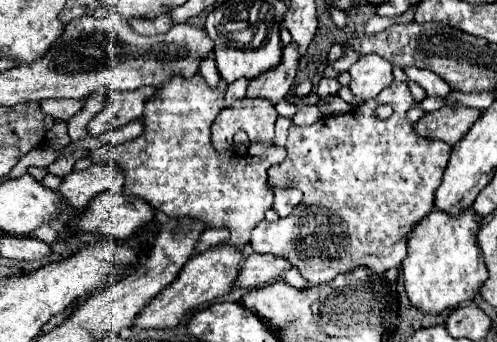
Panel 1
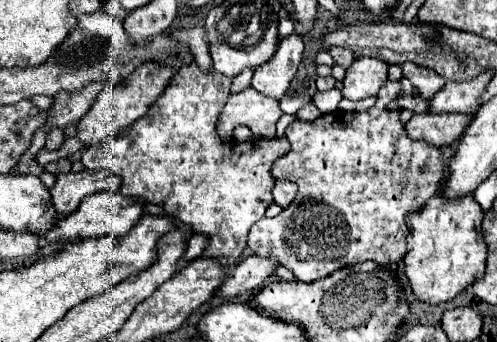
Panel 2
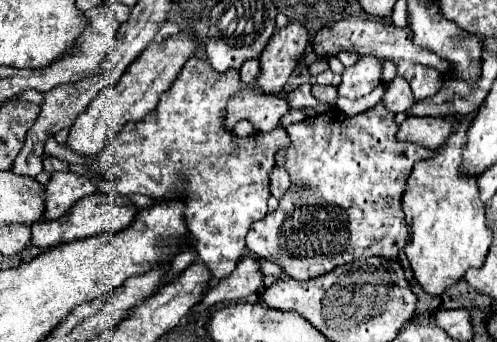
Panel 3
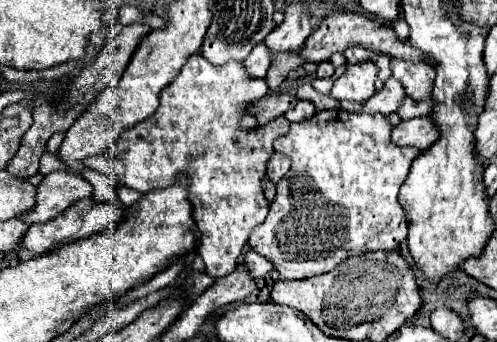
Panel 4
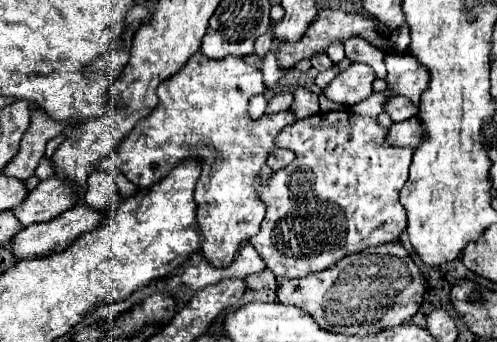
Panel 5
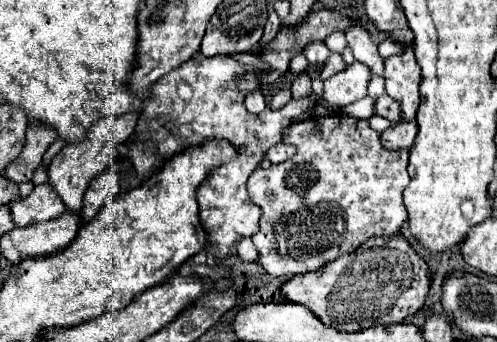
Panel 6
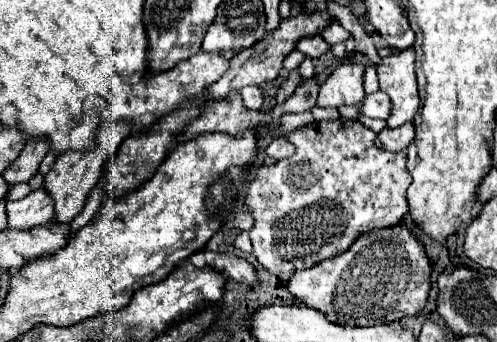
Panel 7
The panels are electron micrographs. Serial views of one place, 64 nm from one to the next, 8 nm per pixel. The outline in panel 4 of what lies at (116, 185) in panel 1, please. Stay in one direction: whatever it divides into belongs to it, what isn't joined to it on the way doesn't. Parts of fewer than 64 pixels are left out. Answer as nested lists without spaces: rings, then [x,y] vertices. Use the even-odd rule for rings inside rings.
[[[52,172],[38,186],[34,210],[20,216],[20,220],[24,220],[26,224],[48,222],[58,214],[62,214],[70,204],[90,196],[92,186],[82,176],[74,172]]]

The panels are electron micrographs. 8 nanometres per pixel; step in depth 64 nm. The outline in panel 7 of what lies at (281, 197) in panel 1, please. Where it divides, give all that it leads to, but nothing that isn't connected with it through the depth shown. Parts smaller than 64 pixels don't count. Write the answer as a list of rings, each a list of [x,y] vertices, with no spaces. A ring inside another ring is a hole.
[[[278,138],[278,140],[272,140],[270,146],[266,148],[266,154],[274,160],[280,160],[280,158],[288,158],[294,154],[294,146],[286,140],[286,138]]]

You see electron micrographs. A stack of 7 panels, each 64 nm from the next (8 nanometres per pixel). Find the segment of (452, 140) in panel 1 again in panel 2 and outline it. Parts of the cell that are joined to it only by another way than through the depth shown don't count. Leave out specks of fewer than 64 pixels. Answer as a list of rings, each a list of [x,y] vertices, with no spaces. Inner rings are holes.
[[[458,112],[442,114],[414,114],[406,124],[406,132],[412,140],[424,140],[434,146],[452,146],[468,128],[472,116],[460,116]]]

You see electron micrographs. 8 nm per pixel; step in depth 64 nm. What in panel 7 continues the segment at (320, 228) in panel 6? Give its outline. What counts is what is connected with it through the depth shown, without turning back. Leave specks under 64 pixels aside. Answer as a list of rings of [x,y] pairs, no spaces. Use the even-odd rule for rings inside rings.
[[[348,118],[320,120],[292,130],[286,138],[296,146],[296,154],[286,160],[278,160],[272,166],[256,168],[244,198],[244,204],[252,210],[256,220],[250,230],[254,256],[270,274],[282,278],[286,274],[290,276],[298,270],[312,268],[322,260],[346,252],[358,236],[402,222],[408,212],[406,190],[412,182],[412,176],[406,170],[406,152],[384,152],[382,148],[376,148],[376,132],[358,120]]]

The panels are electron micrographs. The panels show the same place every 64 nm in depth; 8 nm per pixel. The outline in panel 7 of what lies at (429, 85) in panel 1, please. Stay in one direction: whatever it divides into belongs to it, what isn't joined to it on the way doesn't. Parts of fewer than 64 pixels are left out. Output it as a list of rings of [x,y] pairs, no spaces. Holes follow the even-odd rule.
[[[408,48],[404,52],[382,58],[382,64],[378,66],[380,90],[386,92],[394,104],[392,116],[386,120],[388,128],[398,128],[414,120],[416,108],[420,106],[414,62],[414,52]]]

